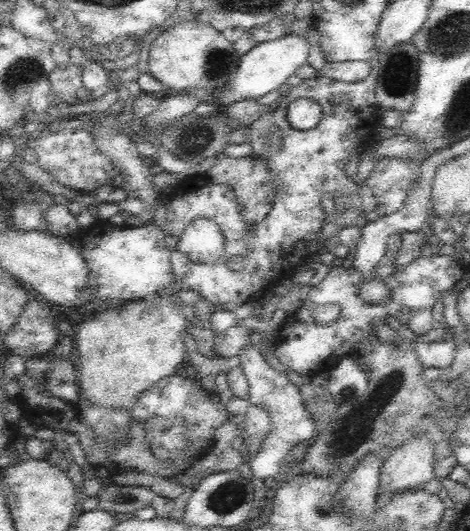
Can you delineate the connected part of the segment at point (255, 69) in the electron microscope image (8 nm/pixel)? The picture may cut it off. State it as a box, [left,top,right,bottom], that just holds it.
[224,32,309,106]

